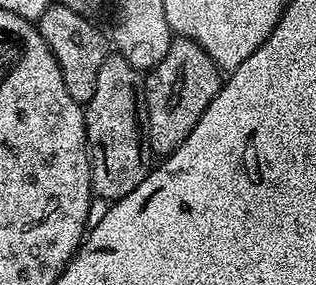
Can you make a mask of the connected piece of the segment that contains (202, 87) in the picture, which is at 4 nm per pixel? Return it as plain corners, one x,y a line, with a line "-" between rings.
182,38
172,39
169,50
157,66
146,73
143,93
147,103
147,137
156,157
166,158
183,145
197,126
201,114
219,93
221,70
200,44

